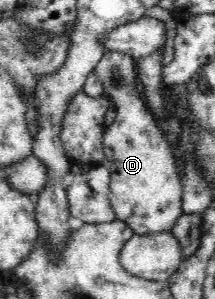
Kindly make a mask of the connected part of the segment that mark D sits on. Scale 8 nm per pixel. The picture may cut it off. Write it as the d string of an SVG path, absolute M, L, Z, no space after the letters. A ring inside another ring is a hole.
M105 50L103 58L94 68L97 79L102 83L104 94L112 101L116 109L114 123L104 133L103 149L110 168L109 199L116 213L116 219L133 228L135 234L143 235L169 231L182 216L182 180L178 176L178 167L172 145L161 132L155 117L141 100L137 91L137 61L131 55Z

